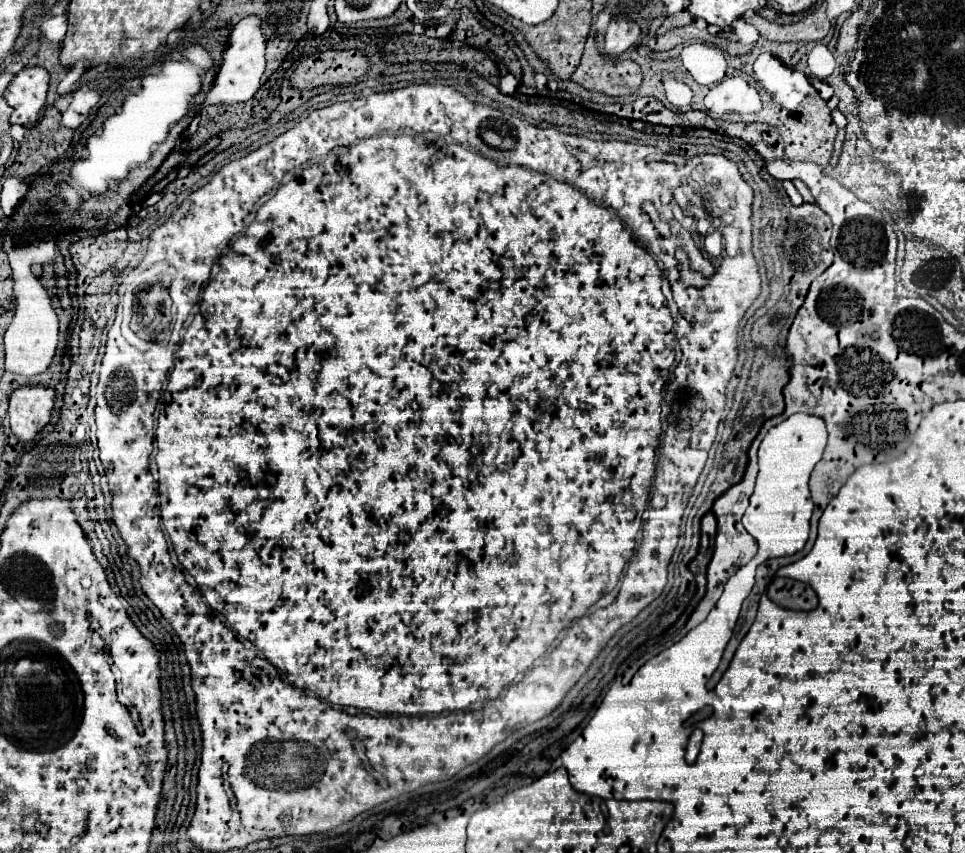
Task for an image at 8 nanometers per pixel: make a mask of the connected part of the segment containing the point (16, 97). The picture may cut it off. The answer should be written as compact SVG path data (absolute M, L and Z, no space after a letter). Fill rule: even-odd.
M24 67L14 75L10 87L4 91L4 99L14 109L10 123L34 125L40 119L40 109L46 103L48 71L42 67Z

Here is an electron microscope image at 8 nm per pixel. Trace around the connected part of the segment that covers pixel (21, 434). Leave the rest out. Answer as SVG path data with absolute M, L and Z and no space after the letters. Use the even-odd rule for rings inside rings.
M20 387L10 395L10 429L20 441L32 441L48 423L54 409L54 389Z

